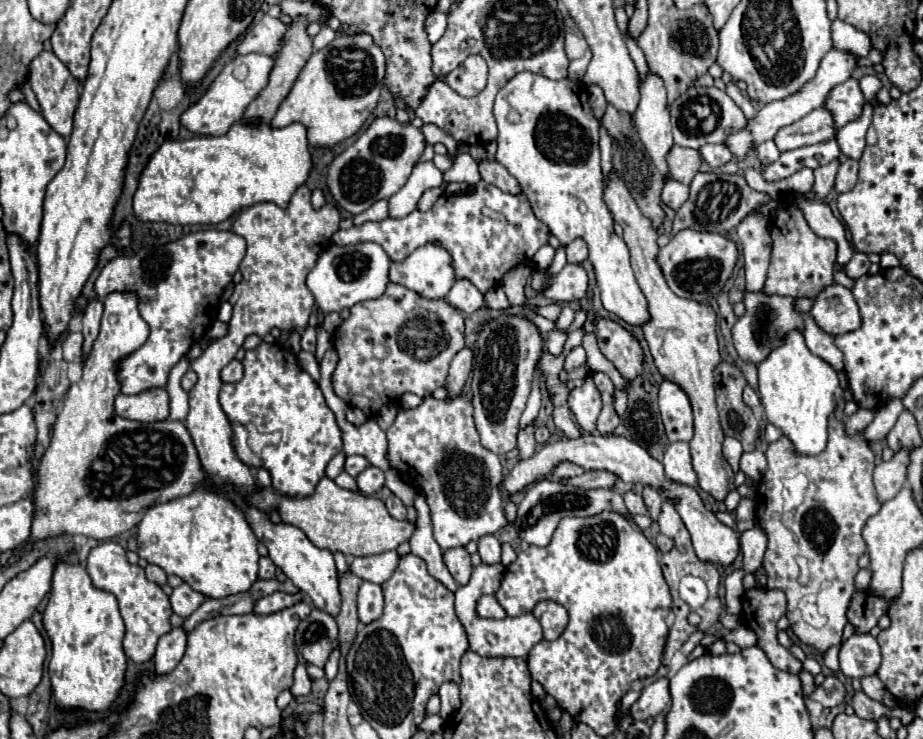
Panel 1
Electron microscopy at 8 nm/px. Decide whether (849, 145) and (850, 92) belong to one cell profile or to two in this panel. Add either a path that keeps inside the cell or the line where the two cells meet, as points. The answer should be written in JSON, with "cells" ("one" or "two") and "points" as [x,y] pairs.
{"cells":"two","points":[[837,131],[846,126],[846,124],[860,118],[865,101]]}

